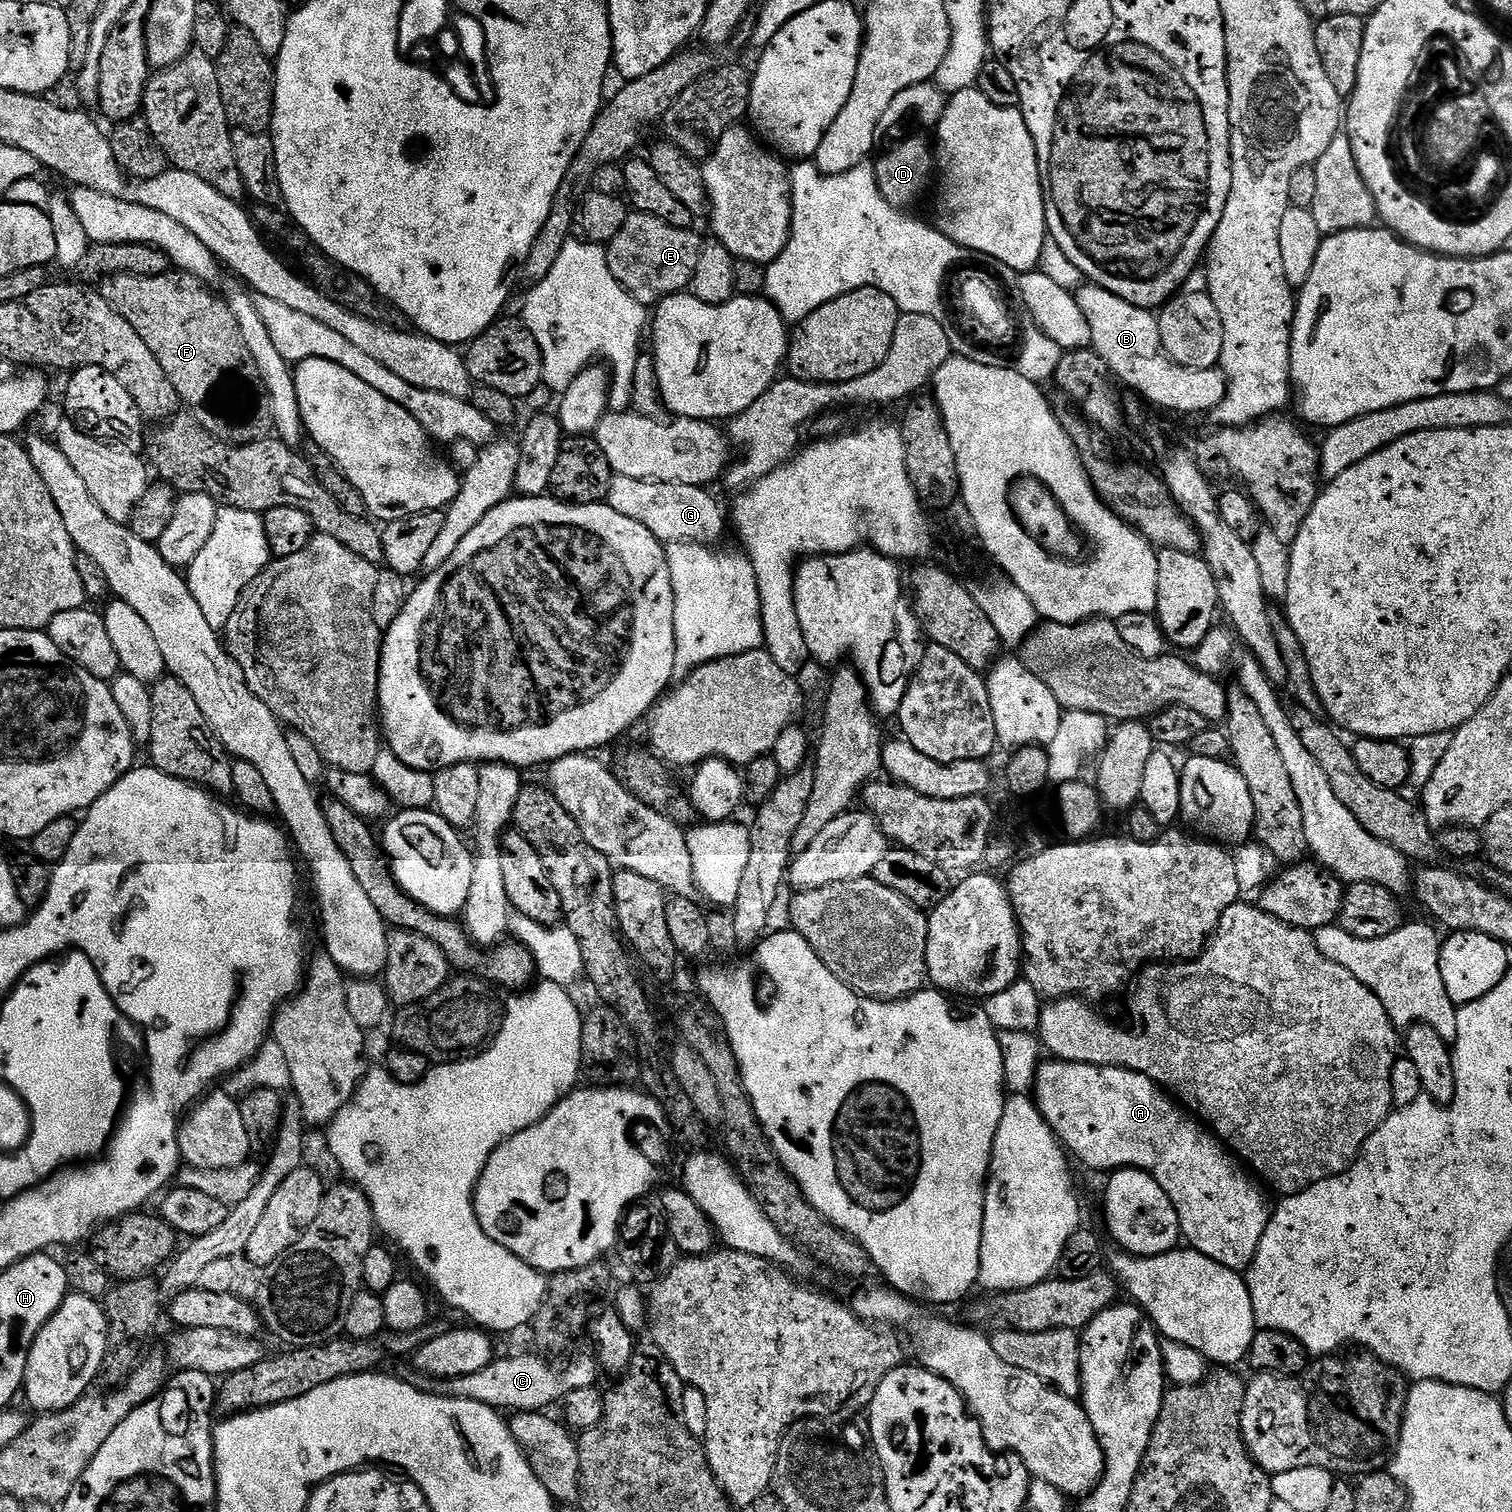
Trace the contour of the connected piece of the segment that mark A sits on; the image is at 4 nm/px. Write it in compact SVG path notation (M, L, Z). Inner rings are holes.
M1055 1058L1047 1062L1041 1063L1036 1071L1034 1099L1044 1121L1052 1127L1052 1133L1065 1149L1073 1157L1076 1155L1086 1167L1103 1174L1121 1168L1139 1168L1141 1172L1149 1172L1158 1186L1166 1190L1170 1202L1174 1202L1183 1239L1189 1240L1187 1243L1193 1249L1222 1266L1247 1270L1262 1242L1262 1234L1266 1234L1270 1204L1264 1201L1263 1194L1256 1189L1257 1181L1241 1167L1237 1157L1199 1119L1189 1115L1150 1078L1129 1068L1099 1068L1093 1064Z

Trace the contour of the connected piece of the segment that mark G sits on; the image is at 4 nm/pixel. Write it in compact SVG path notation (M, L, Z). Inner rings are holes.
M615 475L606 502L626 518L634 518L634 522L646 526L646 530L665 545L687 542L712 546L717 543L715 540L724 536L726 512L708 492L711 491L707 487L659 484L656 480L635 480Z

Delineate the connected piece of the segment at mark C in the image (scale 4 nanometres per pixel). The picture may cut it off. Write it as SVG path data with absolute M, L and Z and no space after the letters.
M591 1355L580 1356L572 1360L559 1372L547 1364L545 1357L536 1356L508 1356L497 1358L492 1361L486 1370L478 1370L478 1374L466 1374L453 1380L433 1380L423 1374L415 1377L414 1383L417 1388L426 1392L435 1393L437 1396L453 1396L462 1402L482 1402L486 1406L497 1410L512 1408L517 1412L538 1412L548 1410L552 1403L563 1401L566 1393L575 1388L591 1388L597 1383L596 1372L598 1364Z

